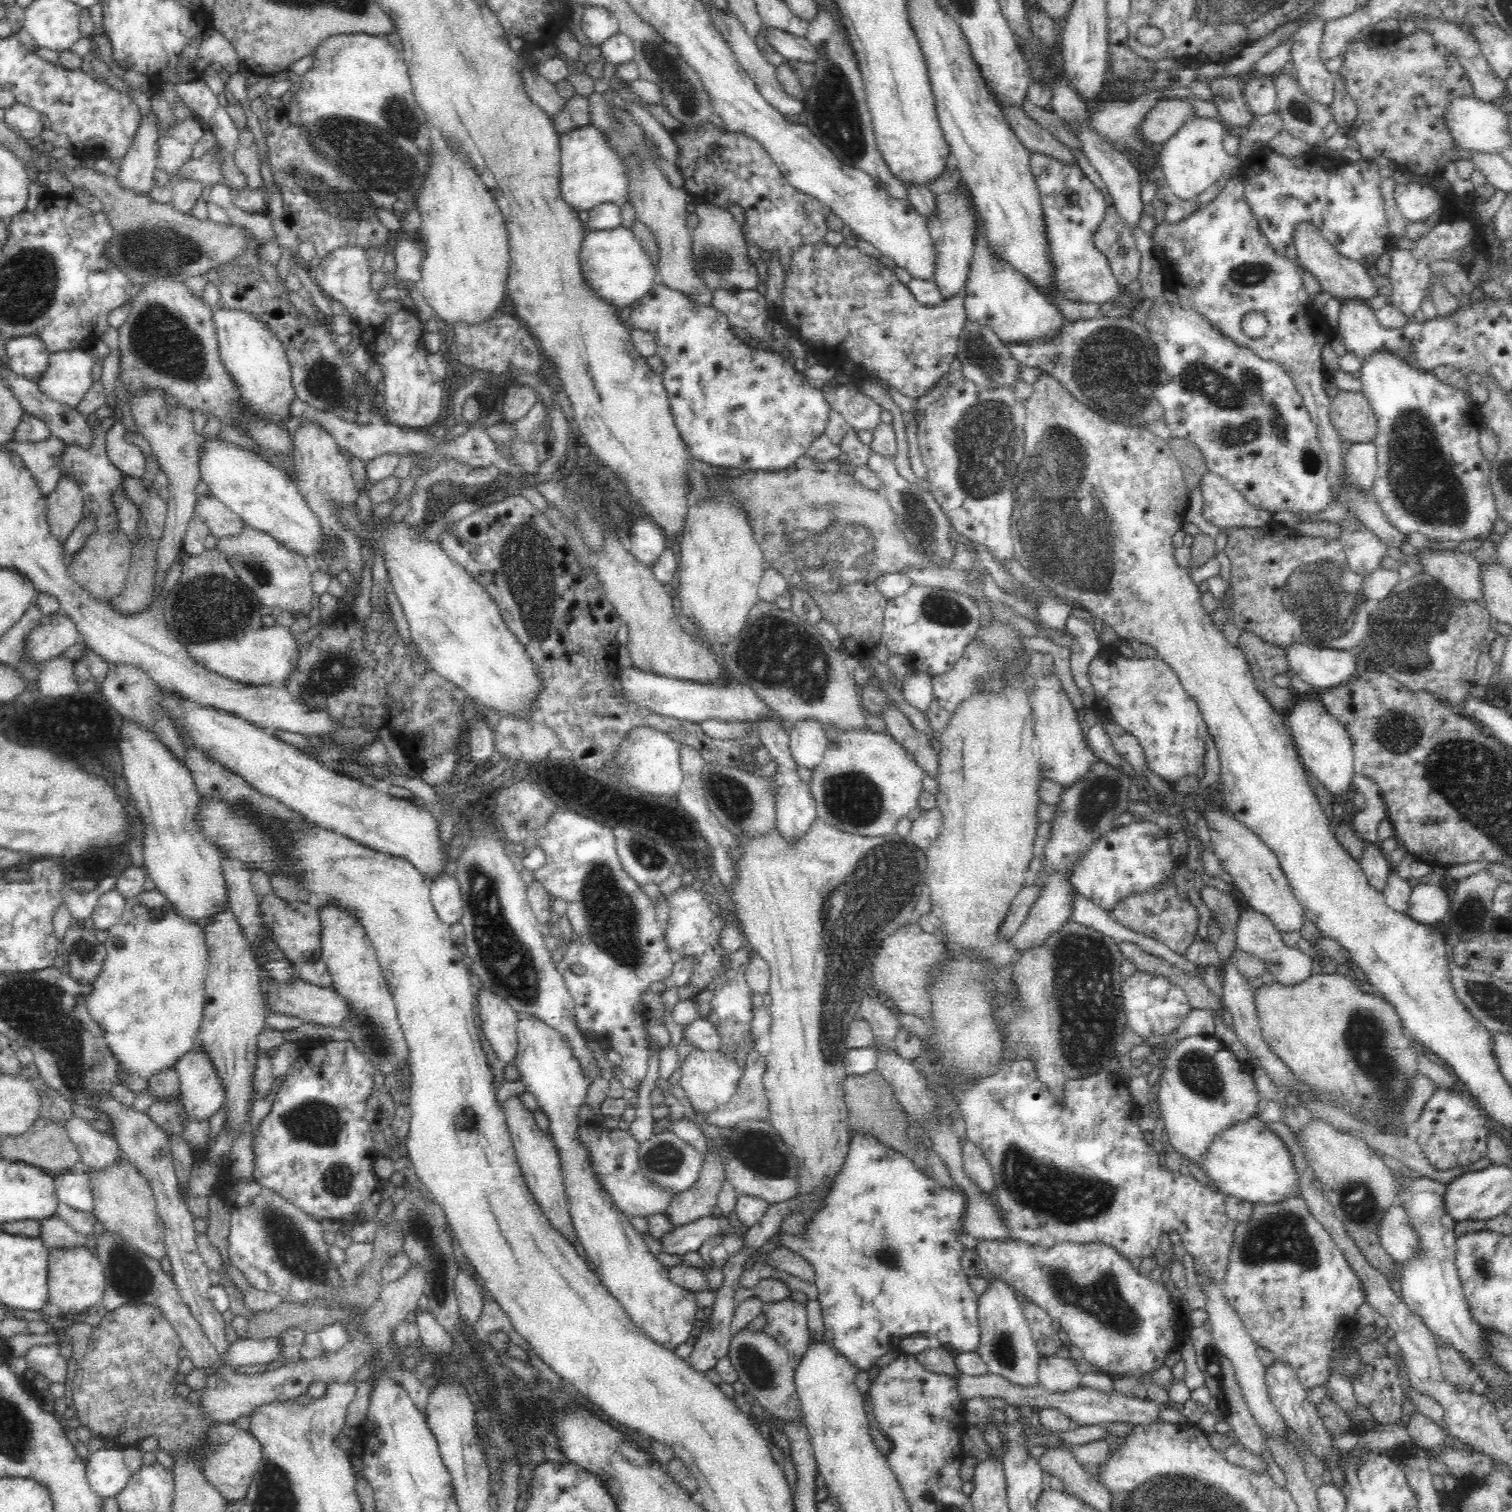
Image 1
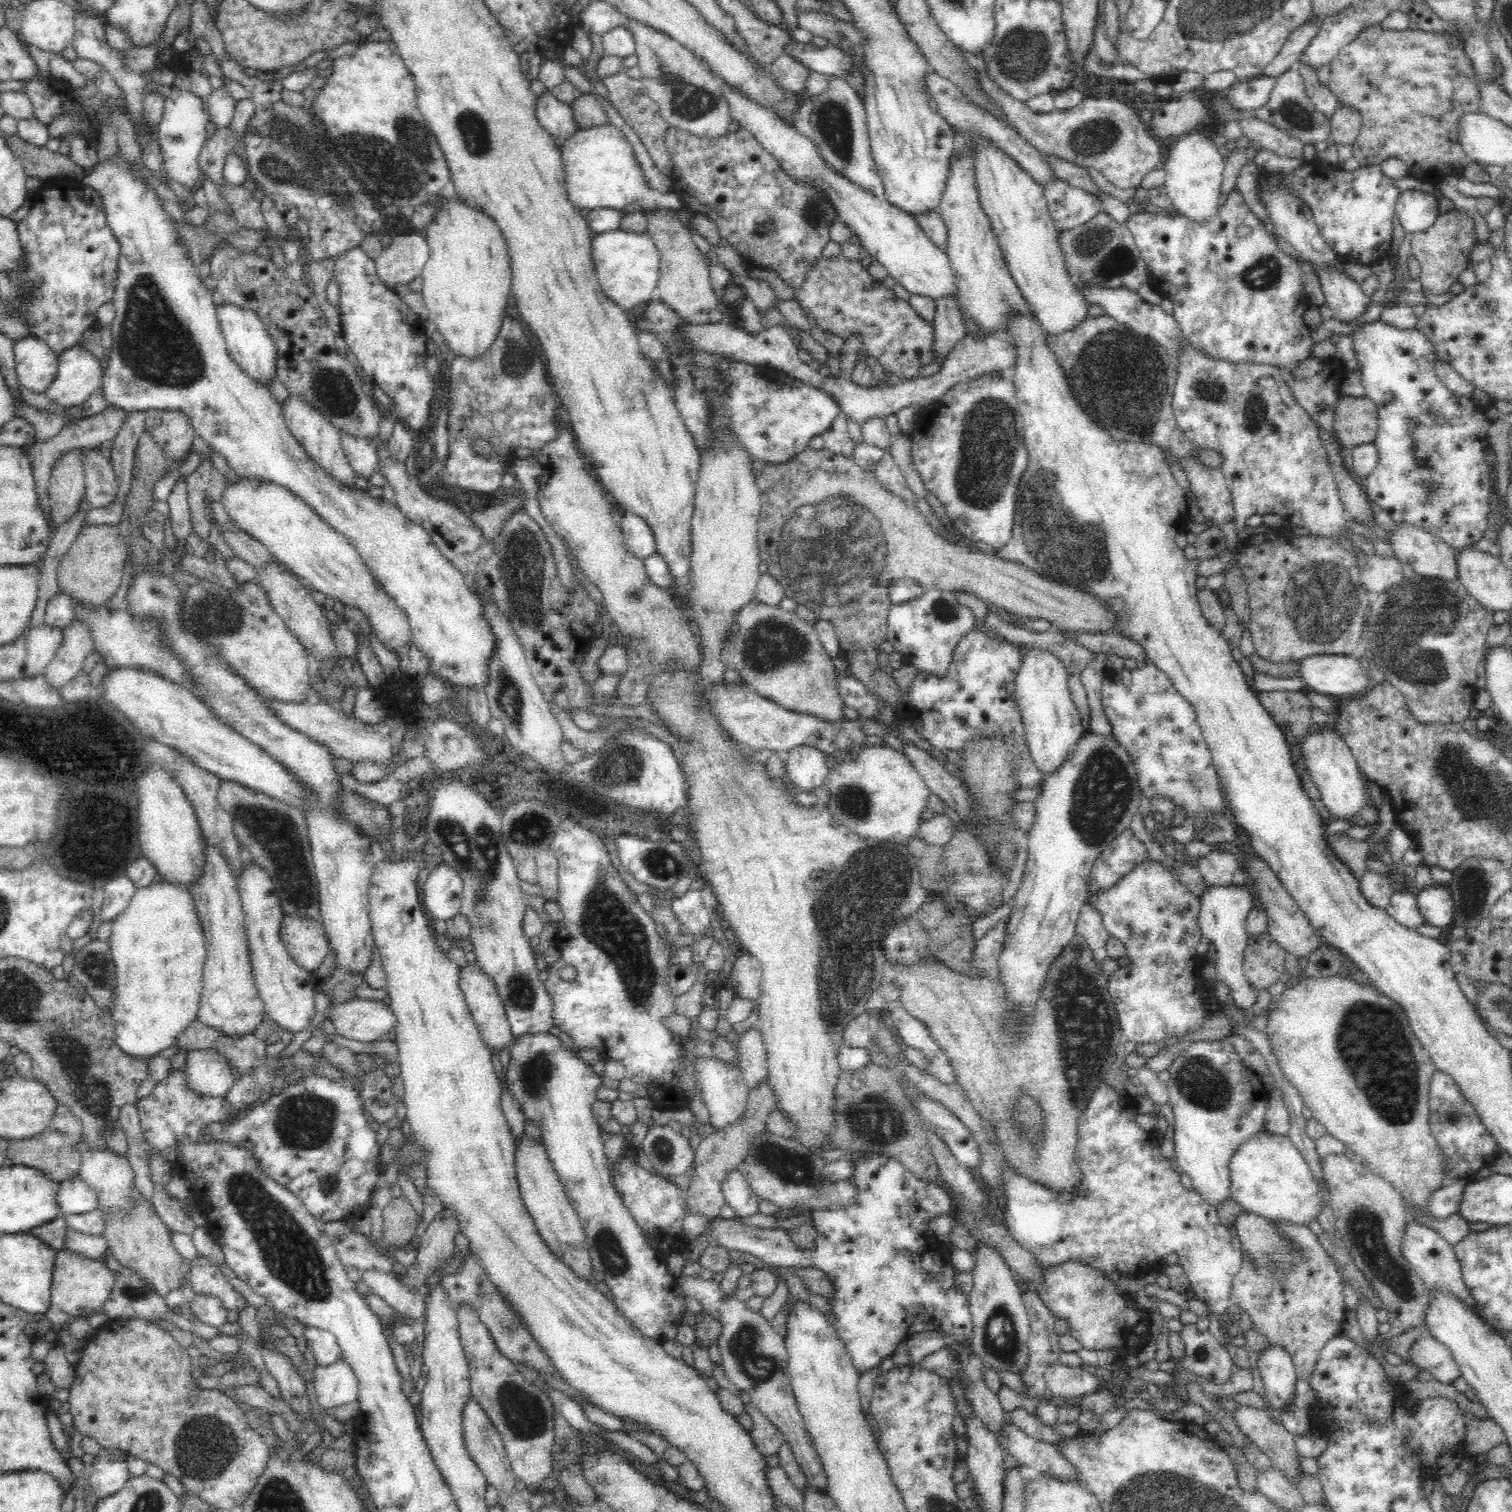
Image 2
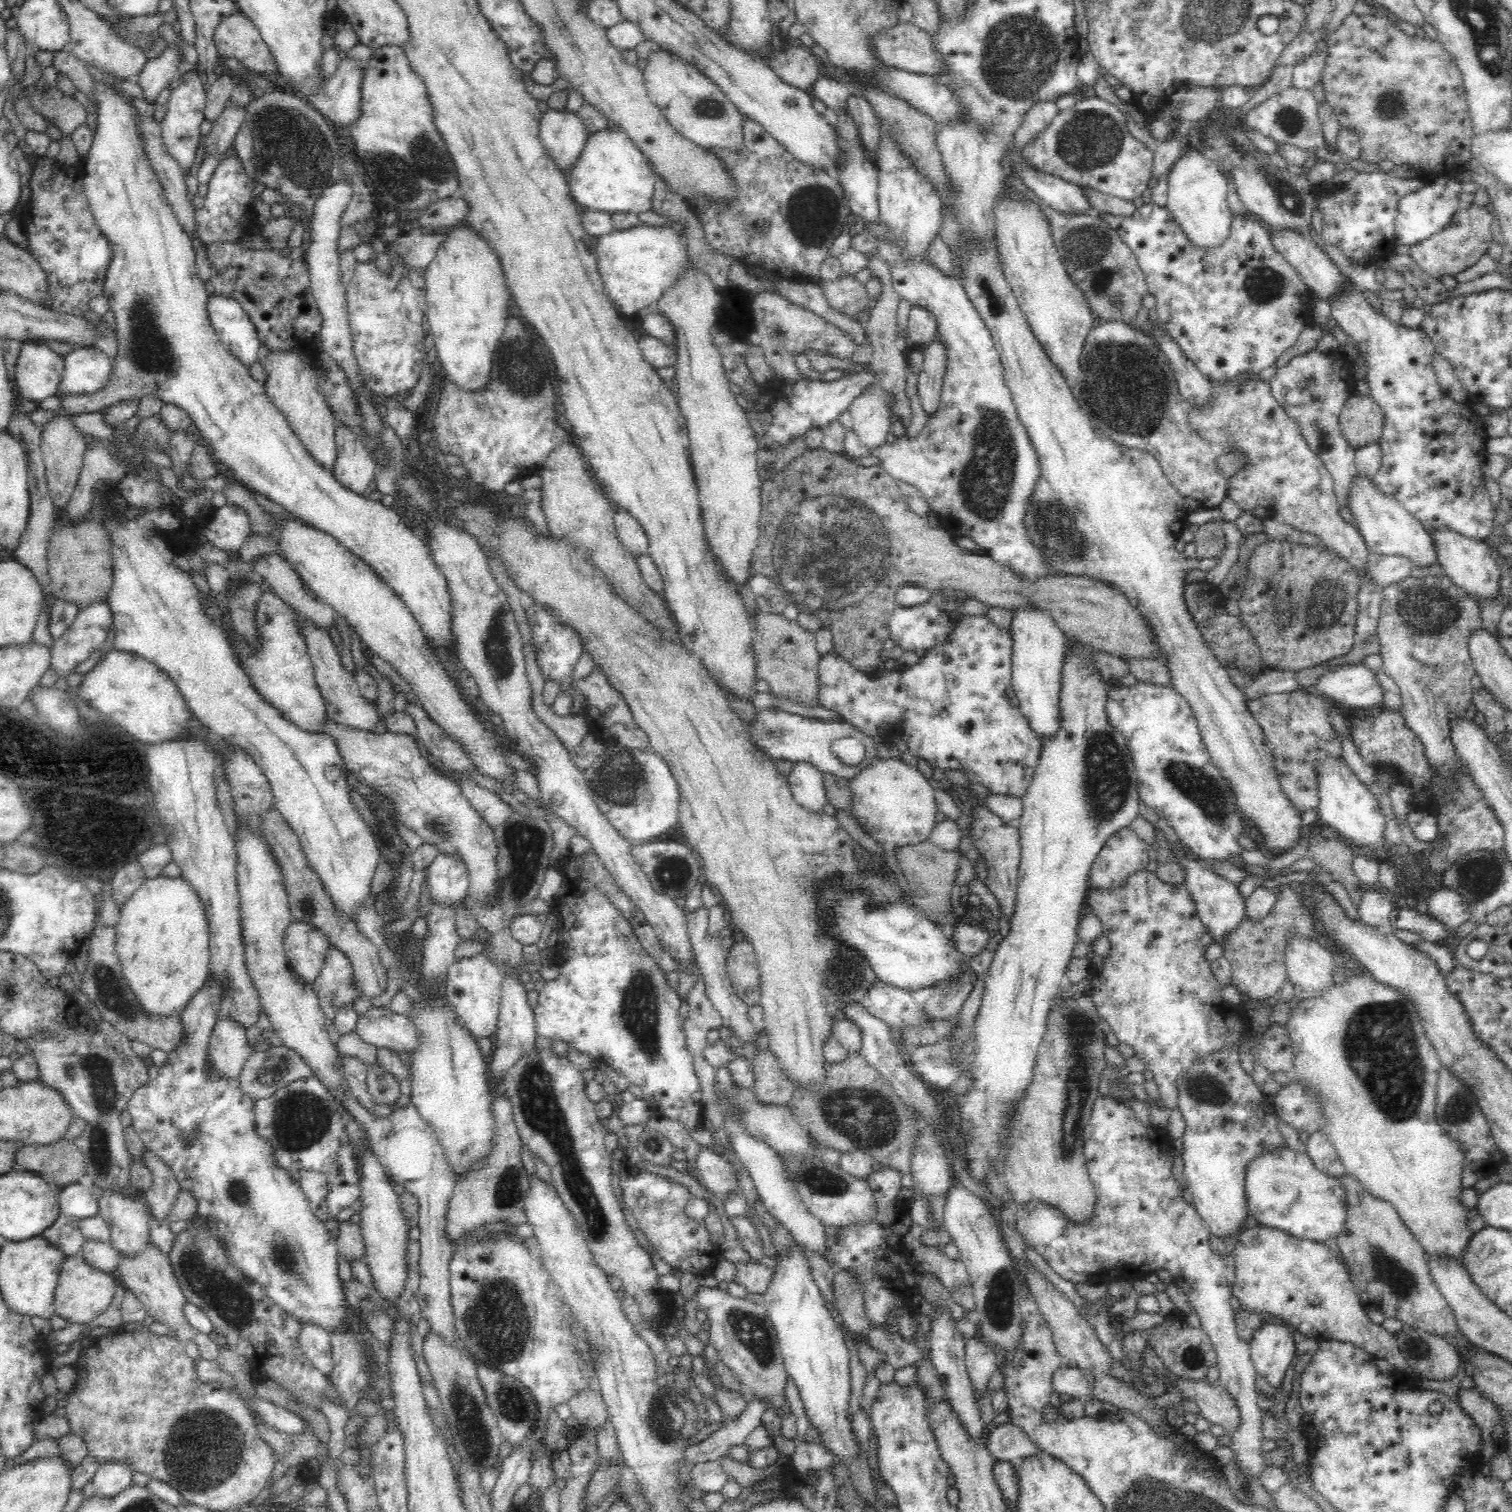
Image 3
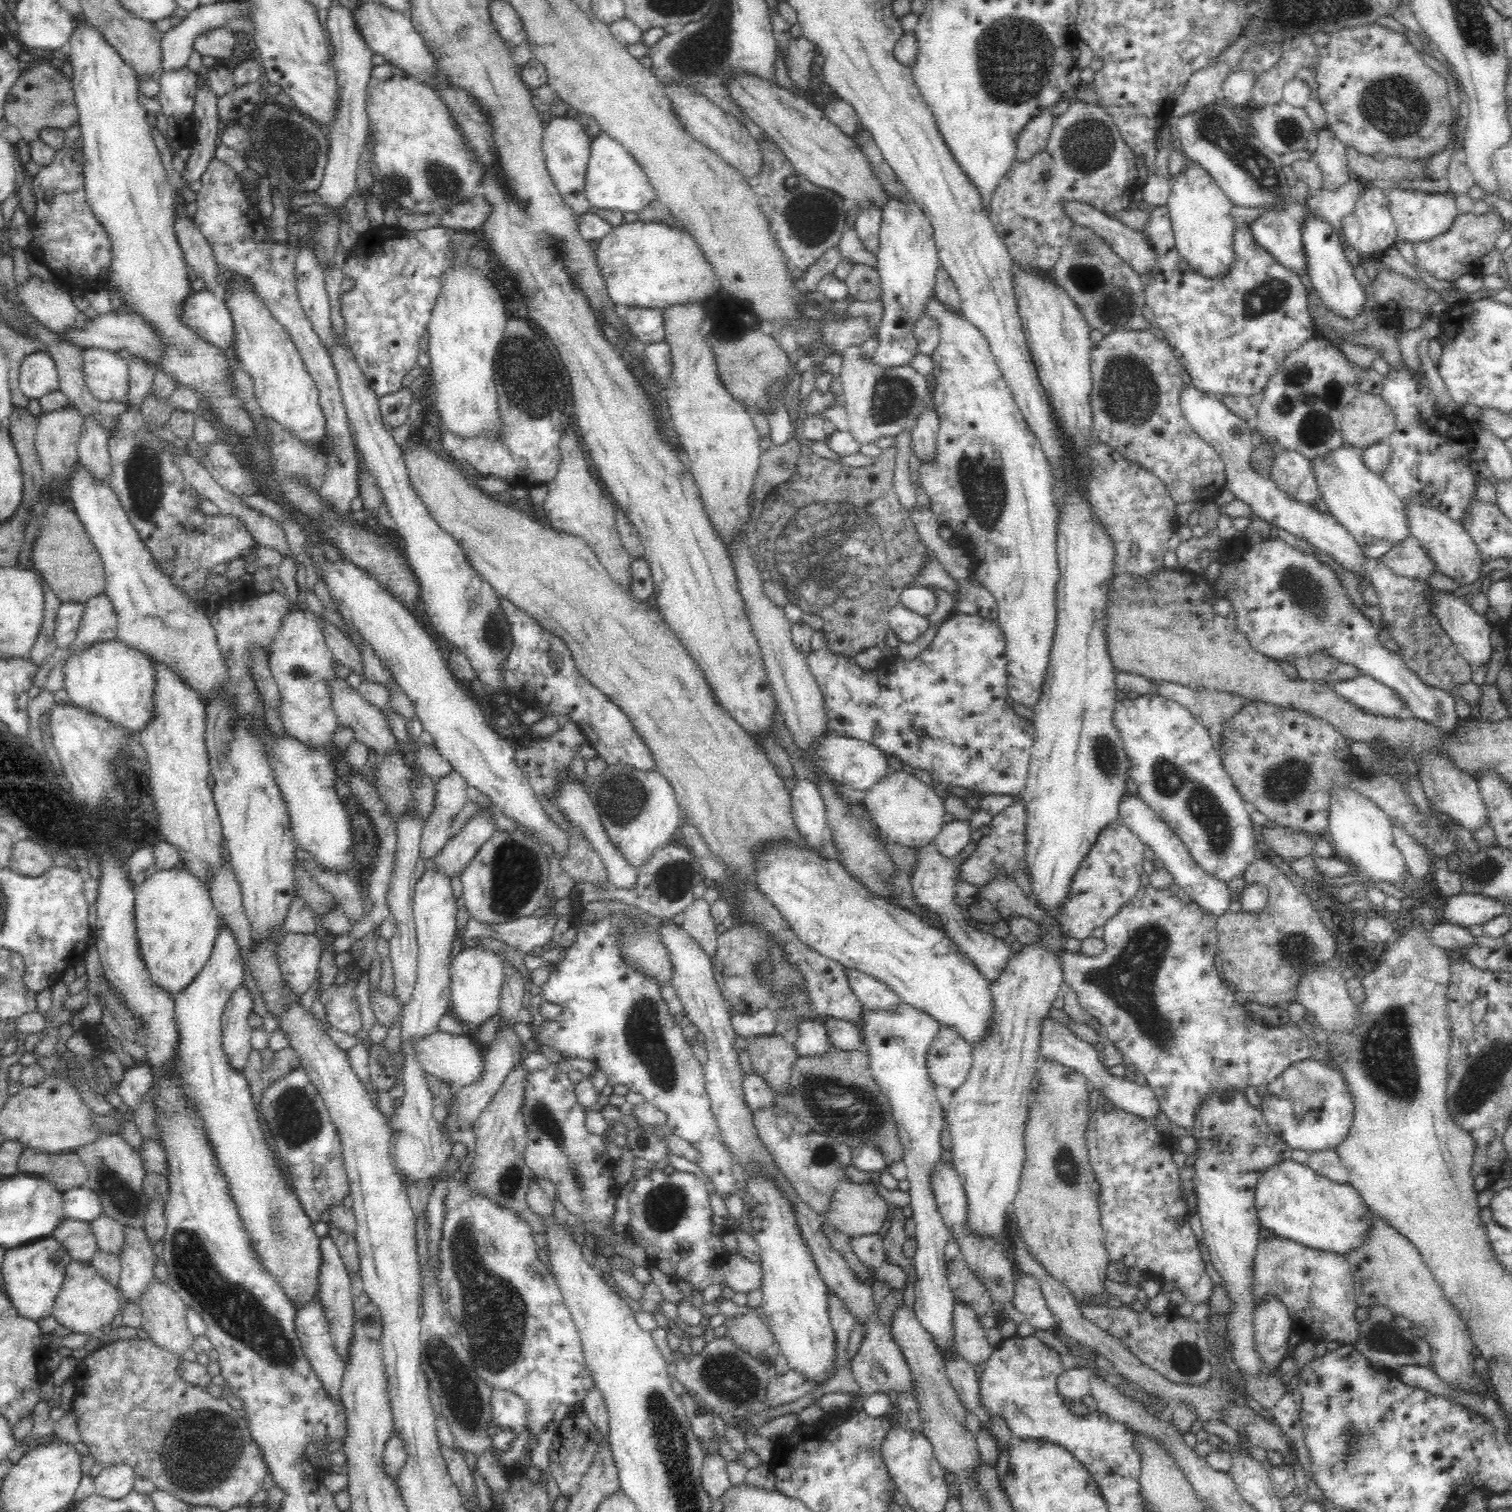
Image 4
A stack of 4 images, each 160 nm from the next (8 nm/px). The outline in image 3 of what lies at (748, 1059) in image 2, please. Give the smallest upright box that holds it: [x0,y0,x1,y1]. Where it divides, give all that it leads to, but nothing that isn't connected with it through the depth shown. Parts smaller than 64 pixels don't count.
[685,907,762,1044]

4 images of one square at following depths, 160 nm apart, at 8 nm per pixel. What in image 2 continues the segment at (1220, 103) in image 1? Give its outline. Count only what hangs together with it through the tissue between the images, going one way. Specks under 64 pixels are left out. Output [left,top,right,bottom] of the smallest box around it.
[1239,117,1305,158]

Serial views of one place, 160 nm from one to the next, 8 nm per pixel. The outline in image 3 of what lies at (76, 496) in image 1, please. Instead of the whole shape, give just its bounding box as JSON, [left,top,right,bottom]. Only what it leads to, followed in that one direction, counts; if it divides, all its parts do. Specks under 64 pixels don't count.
[40,414,87,509]

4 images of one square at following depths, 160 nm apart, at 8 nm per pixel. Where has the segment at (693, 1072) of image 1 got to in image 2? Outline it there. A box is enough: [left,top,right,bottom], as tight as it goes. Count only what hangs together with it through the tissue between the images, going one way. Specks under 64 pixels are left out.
[696,1057,749,1130]

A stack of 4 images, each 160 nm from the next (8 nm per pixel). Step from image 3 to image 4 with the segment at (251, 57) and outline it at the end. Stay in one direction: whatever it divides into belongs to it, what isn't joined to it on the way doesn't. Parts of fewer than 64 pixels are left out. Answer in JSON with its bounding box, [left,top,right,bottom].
[193,27,238,61]

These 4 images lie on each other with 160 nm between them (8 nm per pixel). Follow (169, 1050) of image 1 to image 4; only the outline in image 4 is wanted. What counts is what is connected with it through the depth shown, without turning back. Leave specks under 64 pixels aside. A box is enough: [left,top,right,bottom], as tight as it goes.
[134,868,220,996]

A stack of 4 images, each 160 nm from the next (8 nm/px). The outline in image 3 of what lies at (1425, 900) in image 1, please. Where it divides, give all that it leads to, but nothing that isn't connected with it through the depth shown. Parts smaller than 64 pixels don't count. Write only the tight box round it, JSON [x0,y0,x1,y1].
[1427,888,1471,930]

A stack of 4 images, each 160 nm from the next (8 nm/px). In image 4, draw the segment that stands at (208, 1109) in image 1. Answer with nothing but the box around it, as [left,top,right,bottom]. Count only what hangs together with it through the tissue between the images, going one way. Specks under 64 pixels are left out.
[222,984,254,1071]

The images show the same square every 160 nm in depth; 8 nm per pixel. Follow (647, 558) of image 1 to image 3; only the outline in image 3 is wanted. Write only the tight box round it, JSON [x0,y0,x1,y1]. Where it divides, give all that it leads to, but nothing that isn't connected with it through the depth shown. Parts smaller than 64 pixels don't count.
[613,509,648,557]

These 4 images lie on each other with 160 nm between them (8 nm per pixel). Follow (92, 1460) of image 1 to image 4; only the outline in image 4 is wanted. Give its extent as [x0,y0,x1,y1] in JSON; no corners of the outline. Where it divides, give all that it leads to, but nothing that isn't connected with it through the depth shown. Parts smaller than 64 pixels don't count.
[95,1464,136,1500]

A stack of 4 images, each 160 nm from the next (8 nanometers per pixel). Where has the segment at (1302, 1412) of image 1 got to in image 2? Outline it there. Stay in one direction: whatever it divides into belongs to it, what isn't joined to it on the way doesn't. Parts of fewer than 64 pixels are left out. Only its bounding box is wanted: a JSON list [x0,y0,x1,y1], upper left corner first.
[1256,1345,1297,1409]

